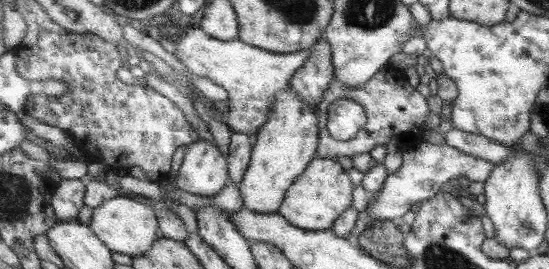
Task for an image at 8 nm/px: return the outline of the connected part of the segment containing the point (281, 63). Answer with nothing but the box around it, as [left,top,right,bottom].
[174,27,311,135]

